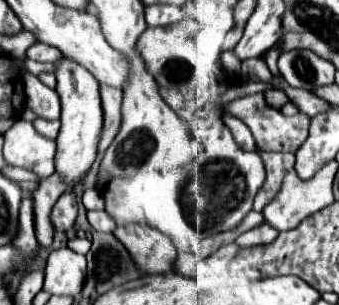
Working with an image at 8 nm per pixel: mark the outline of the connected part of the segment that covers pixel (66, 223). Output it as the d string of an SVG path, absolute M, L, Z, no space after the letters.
M63 194L57 204L53 206L51 212L51 222L57 232L67 234L77 218L77 204L75 204L75 194Z

